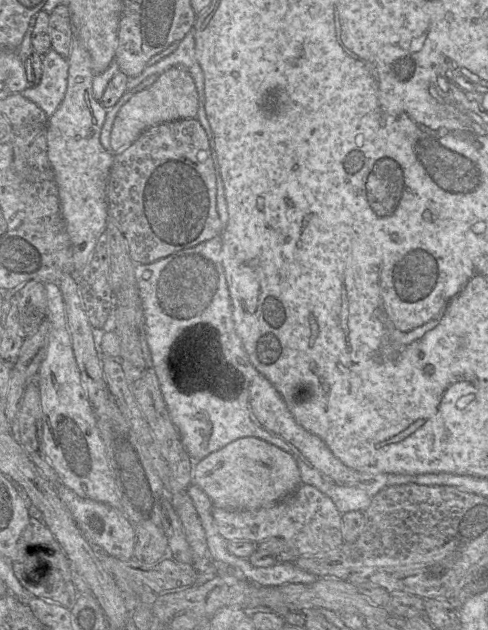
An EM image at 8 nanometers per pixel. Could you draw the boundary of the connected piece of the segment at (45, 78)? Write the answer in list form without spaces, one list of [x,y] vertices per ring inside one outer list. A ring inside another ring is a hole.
[[[54,49],[42,59],[43,73],[39,84],[31,85],[21,95],[37,104],[50,118],[61,105],[68,86],[69,62]]]

